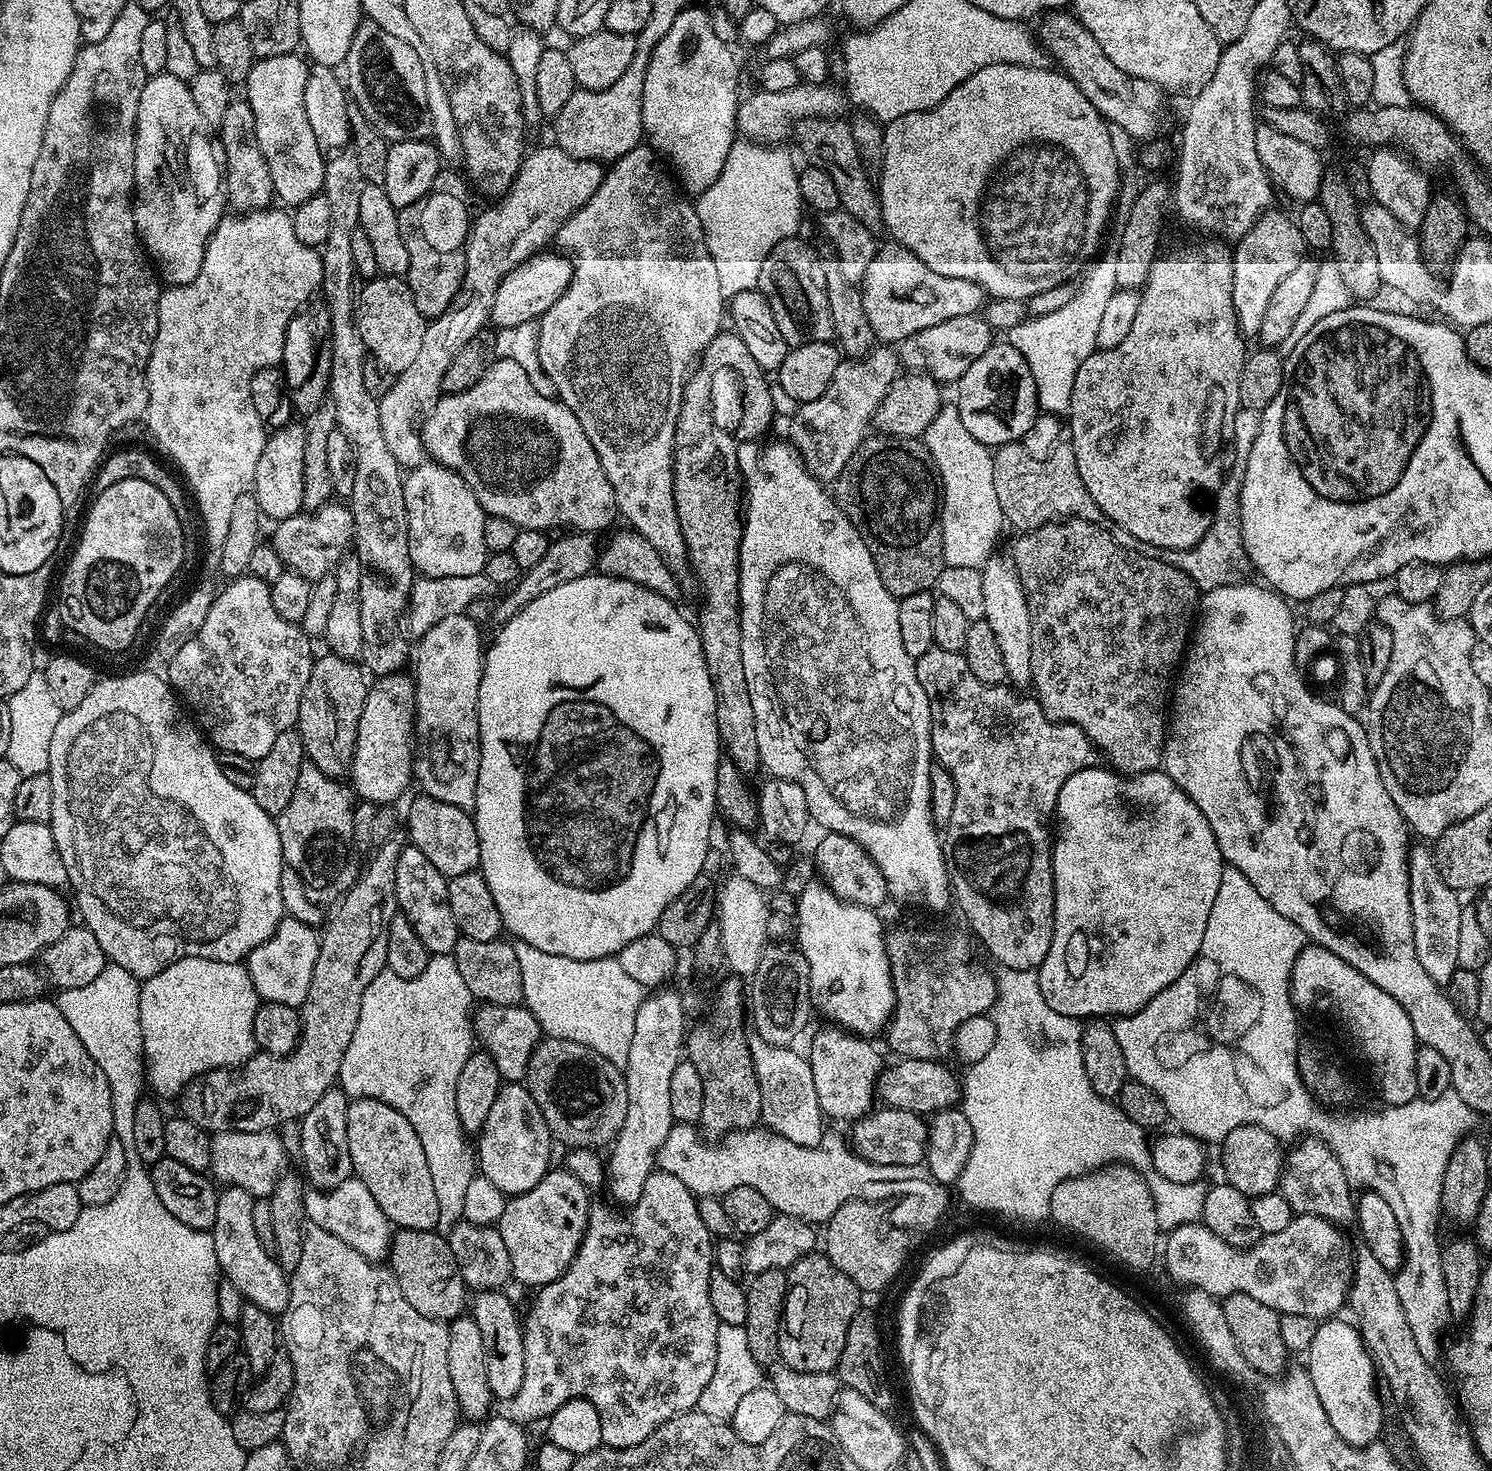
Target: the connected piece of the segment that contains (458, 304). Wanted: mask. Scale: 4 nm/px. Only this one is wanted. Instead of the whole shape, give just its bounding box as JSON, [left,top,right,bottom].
[379,142,606,470]

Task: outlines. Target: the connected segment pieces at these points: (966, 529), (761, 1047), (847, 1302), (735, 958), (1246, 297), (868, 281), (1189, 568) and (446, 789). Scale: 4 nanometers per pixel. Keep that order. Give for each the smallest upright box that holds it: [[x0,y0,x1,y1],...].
[[922,402,1004,569],[748,1037,826,1148],[779,1252,862,1373],[717,876,771,976],[1234,210,1305,337],[858,243,986,346],[1138,412,1261,590],[412,613,486,812]]

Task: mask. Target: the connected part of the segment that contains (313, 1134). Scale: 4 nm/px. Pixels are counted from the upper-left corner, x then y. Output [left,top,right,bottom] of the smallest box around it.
[299,1086,353,1189]

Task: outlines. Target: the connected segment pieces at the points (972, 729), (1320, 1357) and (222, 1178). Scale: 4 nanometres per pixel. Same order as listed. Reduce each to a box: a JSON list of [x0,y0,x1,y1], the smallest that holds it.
[[915,646,1093,972],[1306,1318,1384,1448],[210,1131,285,1198]]

